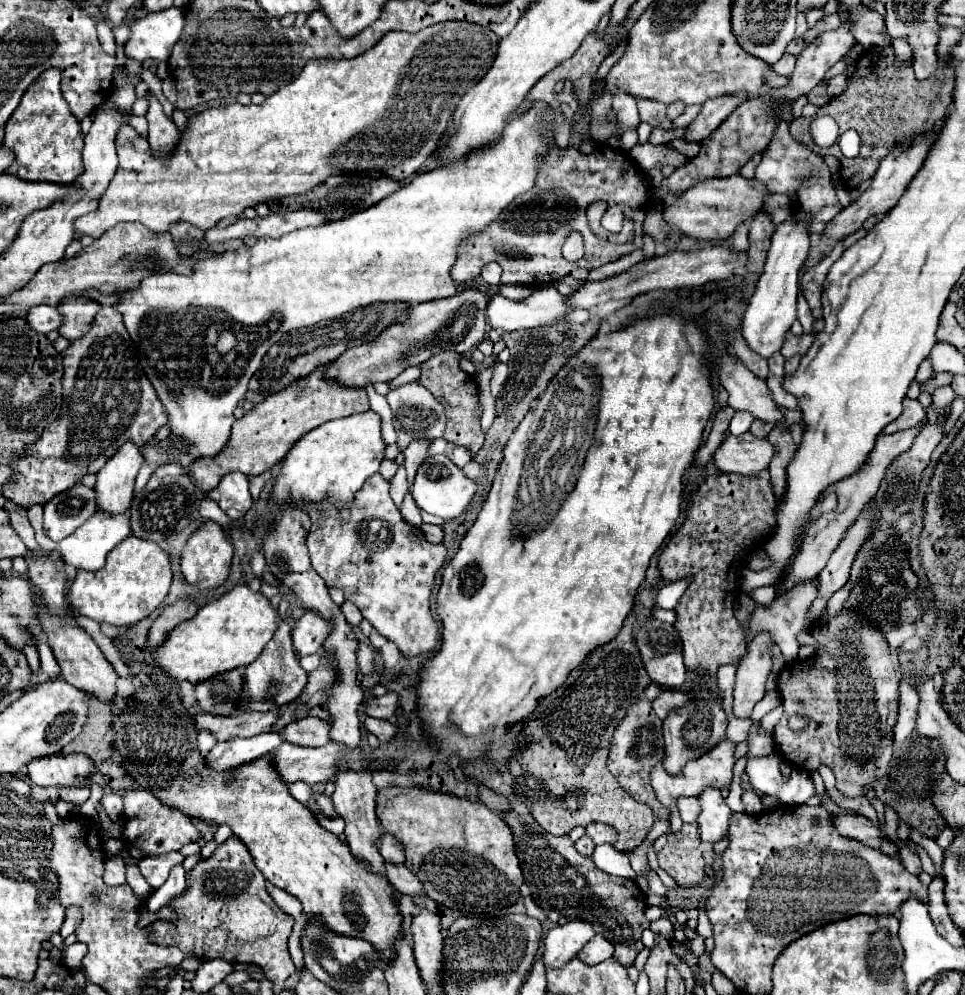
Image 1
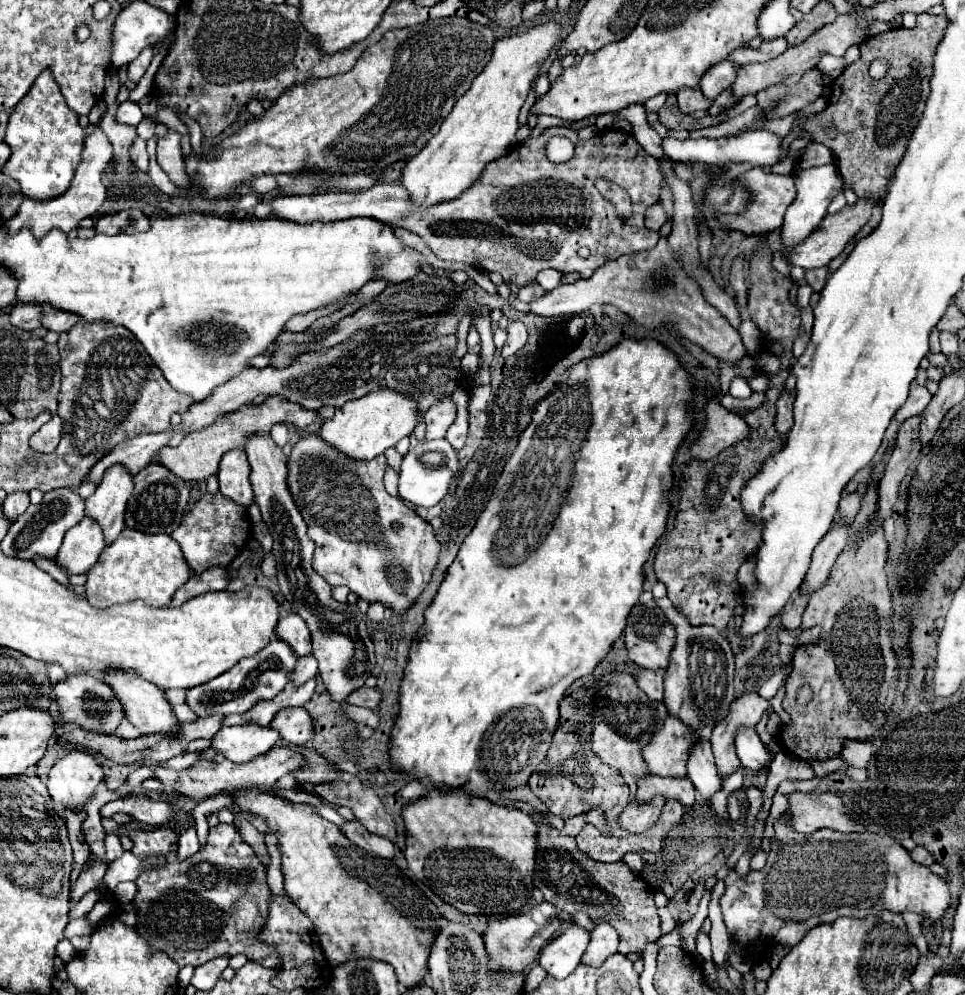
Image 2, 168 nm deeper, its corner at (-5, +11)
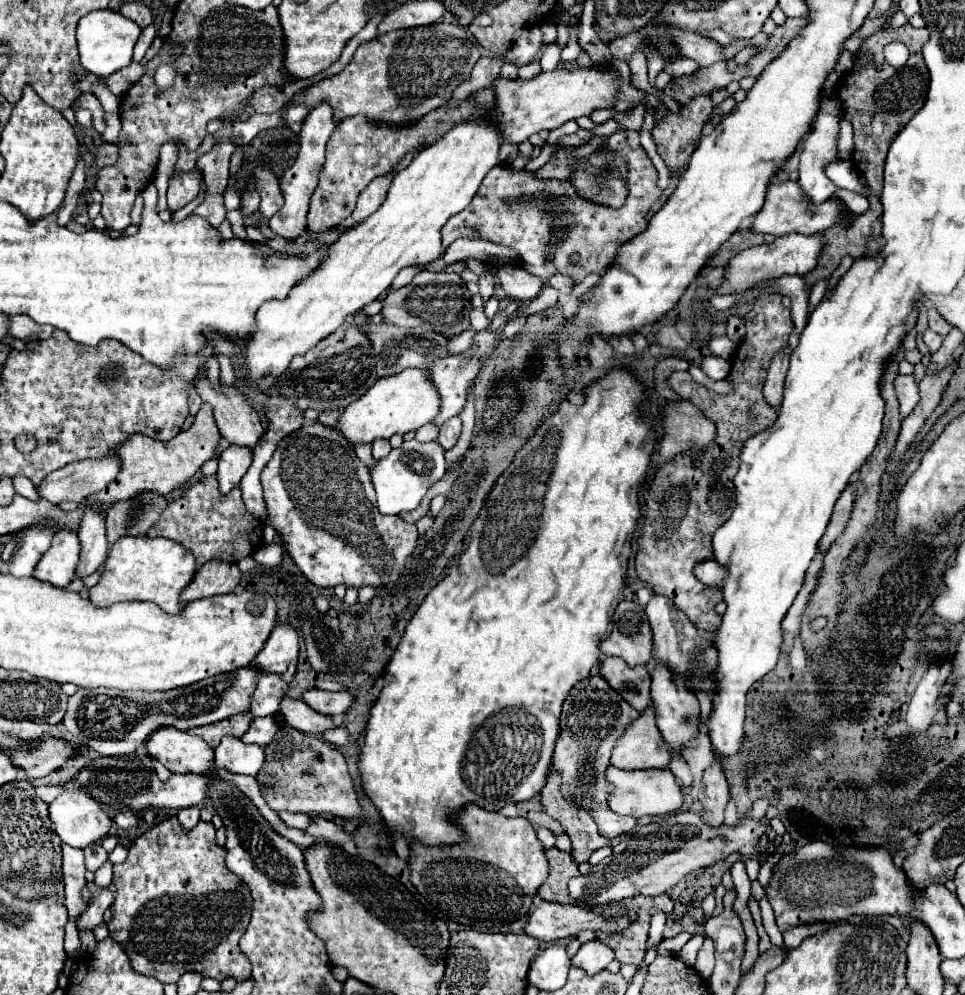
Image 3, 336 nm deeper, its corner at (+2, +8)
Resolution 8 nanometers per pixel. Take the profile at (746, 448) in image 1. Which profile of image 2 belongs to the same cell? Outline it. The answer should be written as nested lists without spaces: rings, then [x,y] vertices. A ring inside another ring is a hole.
[[[717,399],[709,401],[705,413],[707,427],[701,431],[701,437],[691,447],[693,457],[707,461],[717,457],[723,449],[749,439],[749,425],[743,421],[743,417],[727,411]]]

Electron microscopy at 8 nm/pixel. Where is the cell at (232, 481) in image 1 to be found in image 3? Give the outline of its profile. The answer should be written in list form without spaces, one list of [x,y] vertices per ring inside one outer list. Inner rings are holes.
[[[230,444],[222,454],[220,454],[220,464],[218,464],[218,482],[220,482],[220,492],[228,494],[232,488],[240,486],[242,476],[252,464],[252,450],[248,446],[234,446]]]

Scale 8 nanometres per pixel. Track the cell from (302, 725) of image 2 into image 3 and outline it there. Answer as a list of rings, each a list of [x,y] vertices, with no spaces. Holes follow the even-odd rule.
[[[266,716],[266,718],[254,718],[250,722],[250,728],[240,736],[242,742],[248,742],[248,744],[258,744],[258,746],[266,746],[274,734],[278,732],[280,724],[274,716]]]

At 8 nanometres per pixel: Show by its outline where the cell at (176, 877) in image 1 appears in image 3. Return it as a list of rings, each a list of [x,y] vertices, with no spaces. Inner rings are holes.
[[[192,806],[192,808],[186,808],[186,810],[180,810],[178,812],[178,820],[184,828],[190,828],[194,826],[198,820],[200,820],[200,806]]]

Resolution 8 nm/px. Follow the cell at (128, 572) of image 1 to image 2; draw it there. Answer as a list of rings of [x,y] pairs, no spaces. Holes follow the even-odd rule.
[[[125,527],[121,535],[107,545],[99,561],[87,573],[85,595],[93,607],[111,607],[117,603],[145,601],[153,607],[167,607],[173,593],[189,579],[189,565],[179,543],[171,535],[145,535]]]

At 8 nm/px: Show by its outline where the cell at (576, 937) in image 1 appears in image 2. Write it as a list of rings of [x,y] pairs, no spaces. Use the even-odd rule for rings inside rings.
[[[569,923],[561,935],[553,937],[541,949],[541,957],[539,957],[541,967],[557,979],[567,977],[581,963],[581,955],[587,949],[589,937],[591,933],[587,929],[583,929],[581,925]]]

